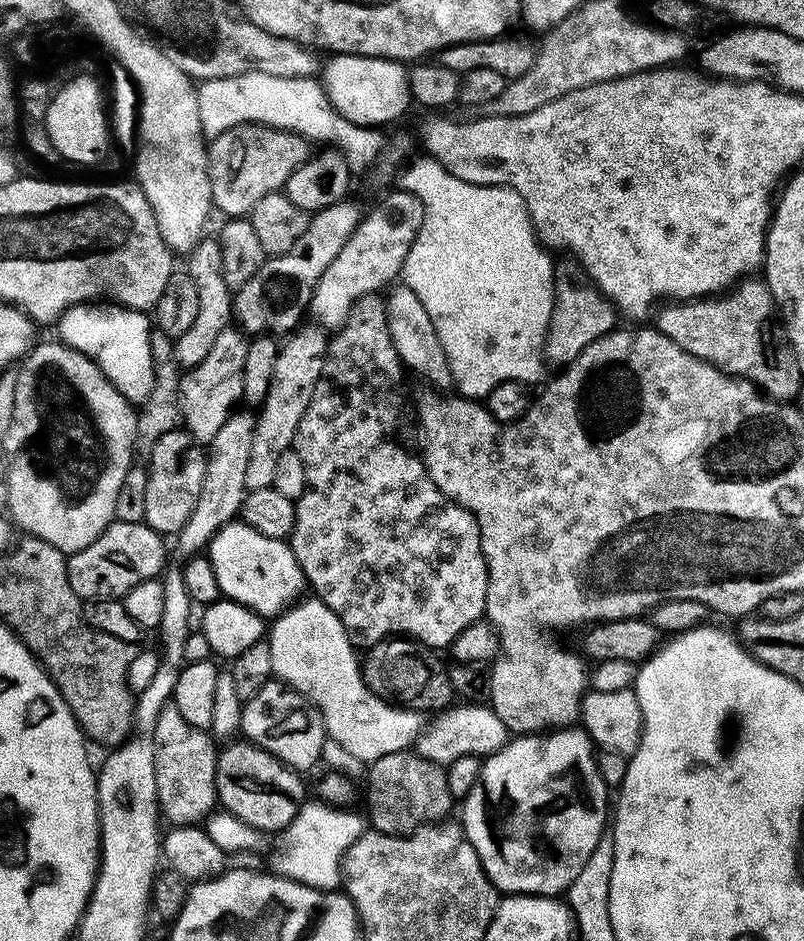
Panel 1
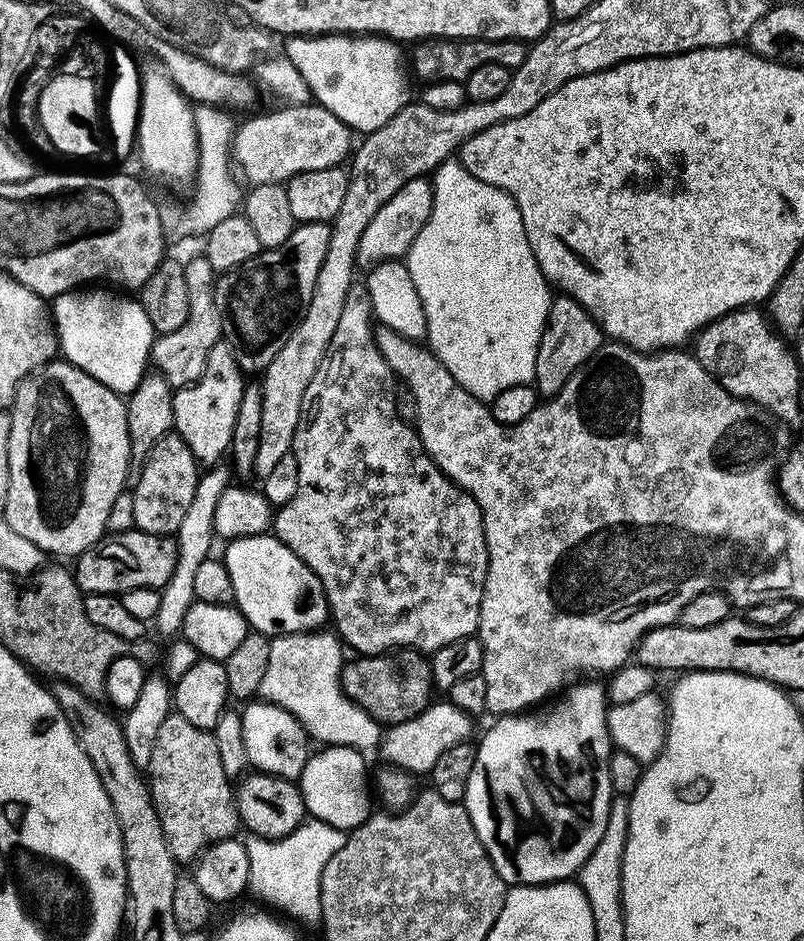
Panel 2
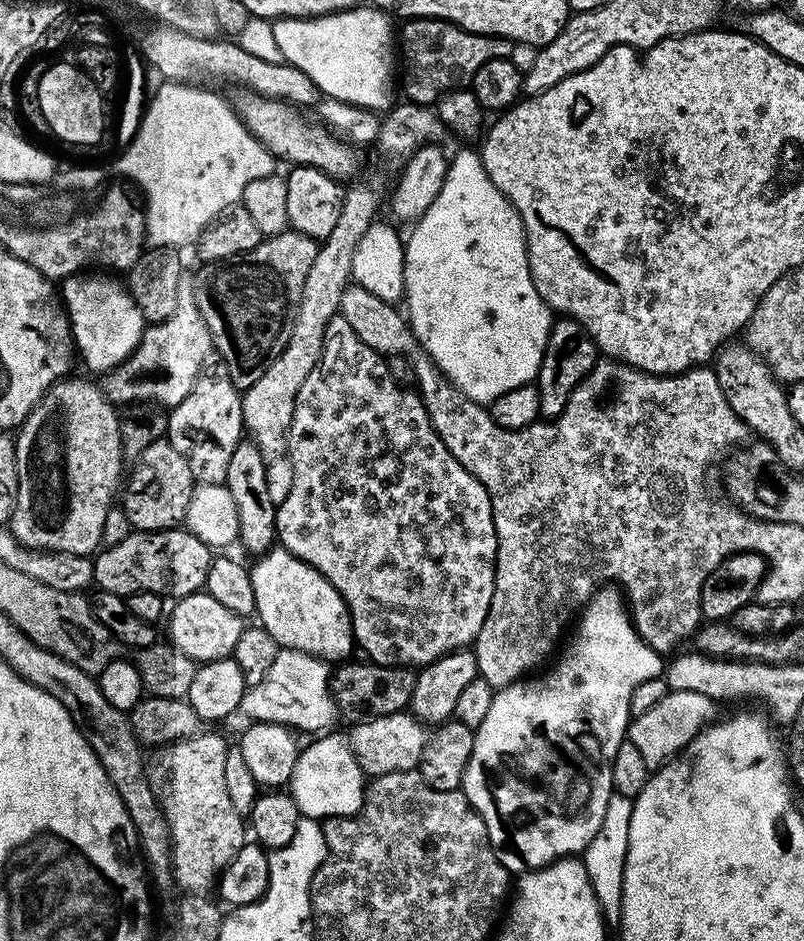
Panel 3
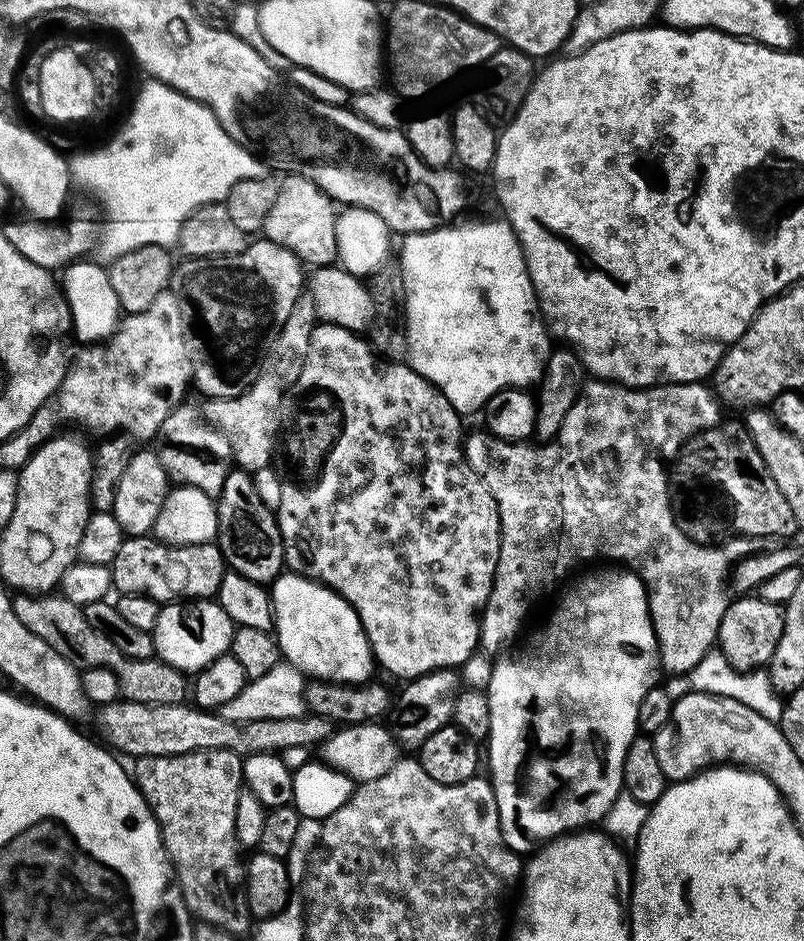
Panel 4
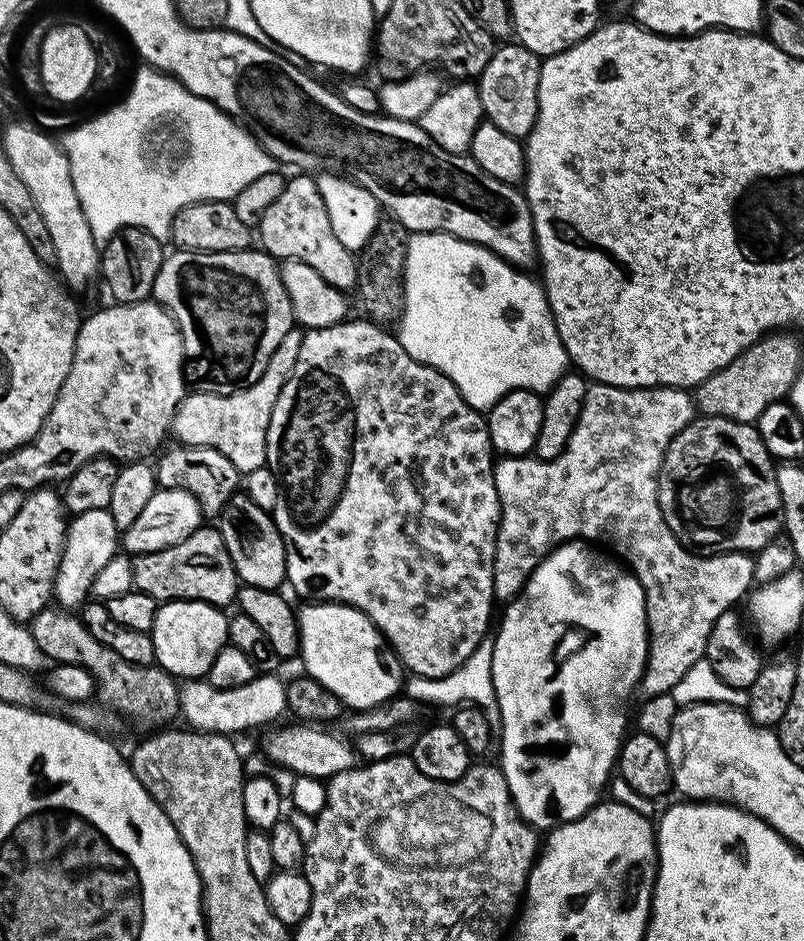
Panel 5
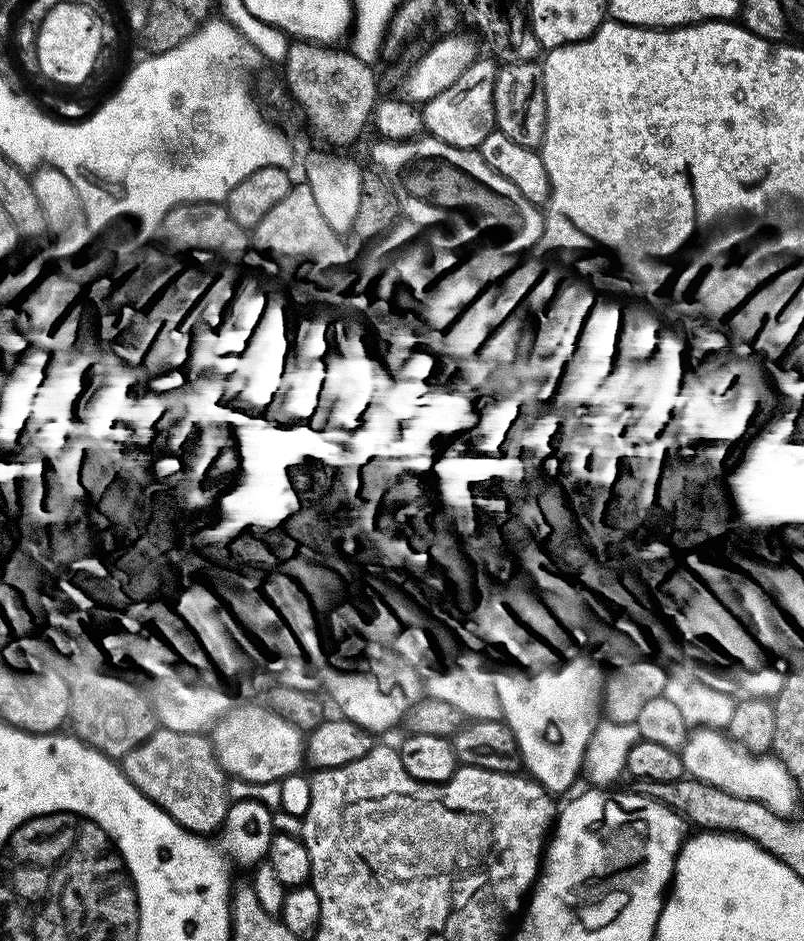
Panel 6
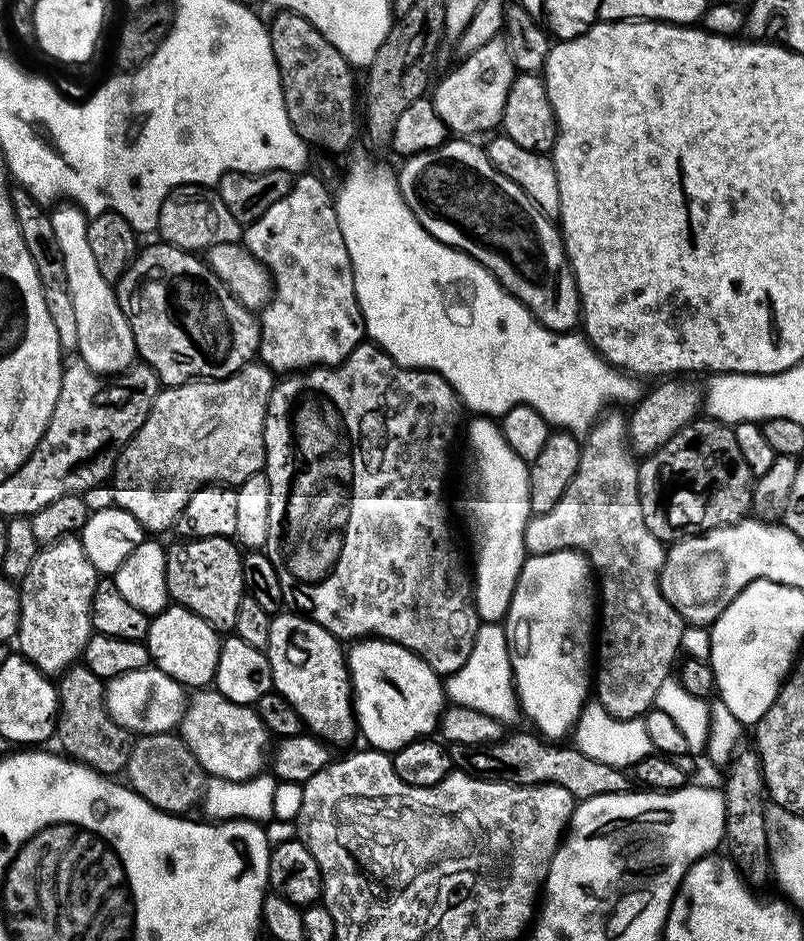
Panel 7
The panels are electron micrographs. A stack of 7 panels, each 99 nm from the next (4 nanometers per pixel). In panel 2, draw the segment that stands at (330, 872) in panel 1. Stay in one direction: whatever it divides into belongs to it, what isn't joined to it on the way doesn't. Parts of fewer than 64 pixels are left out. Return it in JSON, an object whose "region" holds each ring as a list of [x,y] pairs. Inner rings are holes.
{"region":[[[311,818],[305,819],[304,823],[280,840],[264,840],[261,836],[249,835],[246,840],[246,854],[250,858],[249,893],[273,904],[268,905],[273,909],[281,908],[276,910],[293,921],[319,925],[322,870],[326,870],[326,862],[342,850],[344,838],[345,833],[341,829]]]}

